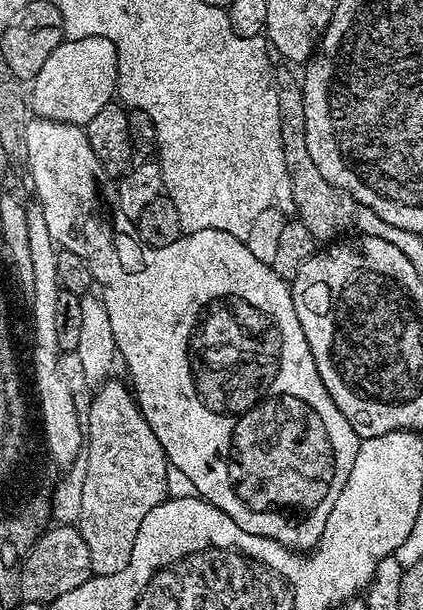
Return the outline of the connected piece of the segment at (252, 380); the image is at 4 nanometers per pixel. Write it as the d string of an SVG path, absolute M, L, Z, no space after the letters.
M100 36L87 38L71 38L64 40L44 60L40 72L29 83L28 106L40 117L30 120L26 126L26 142L28 144L28 164L34 181L33 197L38 207L44 212L44 220L48 223L48 232L61 249L76 252L88 264L92 272L100 299L106 306L108 318L111 321L112 336L117 346L117 357L126 365L130 373L129 385L138 407L142 410L144 420L156 432L156 440L166 453L167 463L174 466L194 485L193 493L204 502L210 502L224 516L236 520L244 532L252 532L256 536L264 536L268 540L276 540L289 550L309 552L317 546L324 532L324 524L328 524L328 516L332 516L332 507L344 492L344 484L348 484L348 472L352 472L352 464L356 464L356 452L360 441L358 433L344 420L344 412L336 408L332 396L328 396L328 388L324 388L324 380L320 380L320 372L316 372L316 360L312 360L312 352L308 348L308 340L304 336L304 328L300 328L300 320L296 316L294 295L291 287L268 263L261 263L252 256L243 239L228 236L228 232L215 230L191 230L183 233L181 238L164 248L145 245L137 233L131 232L131 219L118 213L113 205L105 206L98 195L98 178L103 177L100 160L96 160L96 152L92 152L92 144L88 144L88 136L84 127L100 108L104 108L115 97L118 88L118 57L112 40L104 40Z

